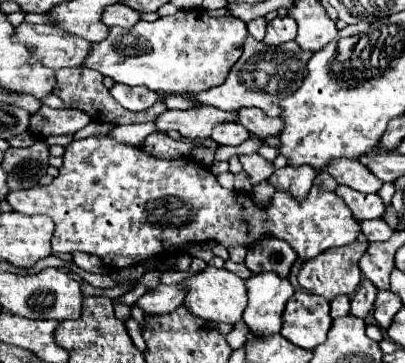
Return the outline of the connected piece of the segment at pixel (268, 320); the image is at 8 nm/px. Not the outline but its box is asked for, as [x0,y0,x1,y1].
[243,273,293,333]

